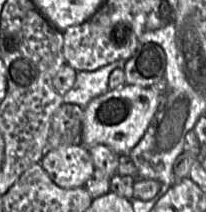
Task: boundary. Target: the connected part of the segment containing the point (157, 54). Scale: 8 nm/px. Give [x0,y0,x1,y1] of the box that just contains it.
[124,43,166,87]

